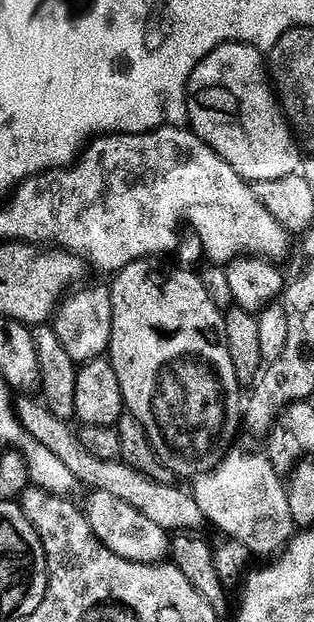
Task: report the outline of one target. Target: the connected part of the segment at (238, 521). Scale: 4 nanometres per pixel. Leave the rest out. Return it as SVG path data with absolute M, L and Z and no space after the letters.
M230 453L212 473L203 474L193 481L192 493L201 510L203 519L216 526L229 540L241 542L253 557L277 555L293 541L296 529L290 514L289 498L285 481L275 471L269 458L261 453L250 454L238 459L237 453Z

